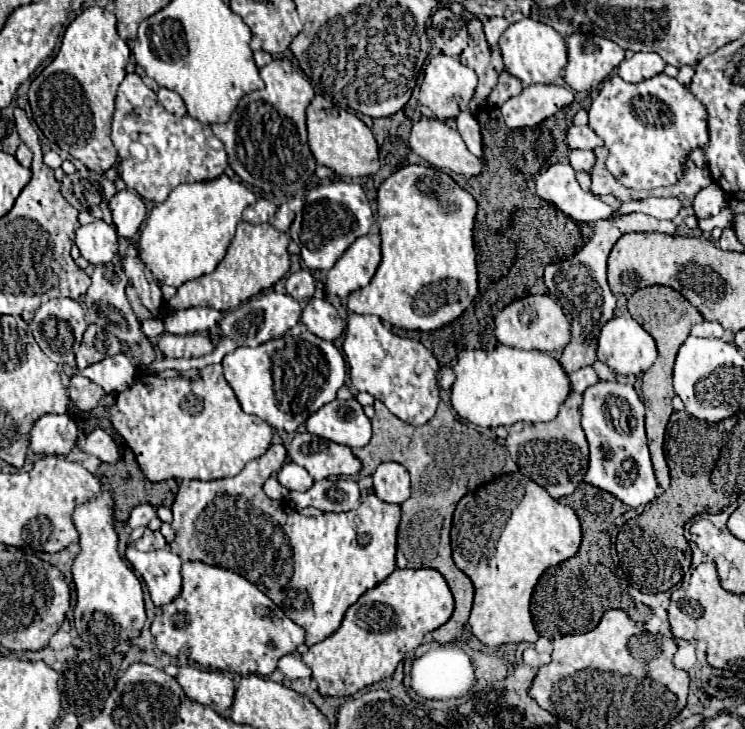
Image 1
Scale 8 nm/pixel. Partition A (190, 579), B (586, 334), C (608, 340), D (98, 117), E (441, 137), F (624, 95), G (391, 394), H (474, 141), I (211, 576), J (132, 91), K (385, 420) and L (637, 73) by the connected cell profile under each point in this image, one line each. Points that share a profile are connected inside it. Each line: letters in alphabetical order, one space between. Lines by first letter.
A I
B
C
D
E
F
G
H
J
K
L

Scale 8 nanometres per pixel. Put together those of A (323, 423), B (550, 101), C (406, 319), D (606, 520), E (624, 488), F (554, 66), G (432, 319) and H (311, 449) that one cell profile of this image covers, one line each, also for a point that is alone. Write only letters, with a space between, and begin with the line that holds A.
A
B
C G
D
E
F
H

